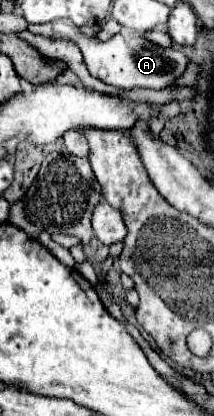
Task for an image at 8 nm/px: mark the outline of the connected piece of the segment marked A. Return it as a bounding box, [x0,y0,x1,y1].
[29,19,187,89]

